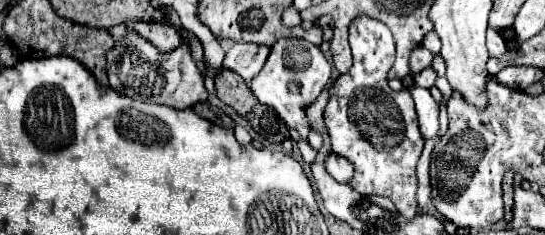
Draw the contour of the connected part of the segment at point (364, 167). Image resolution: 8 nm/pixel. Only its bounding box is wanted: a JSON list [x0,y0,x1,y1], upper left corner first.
[325,17,423,219]

